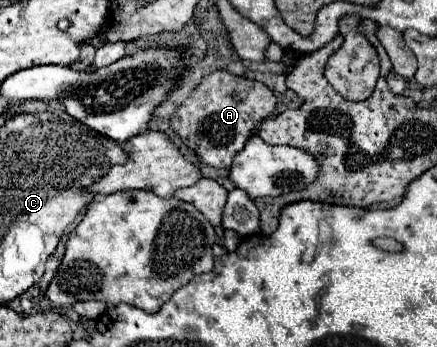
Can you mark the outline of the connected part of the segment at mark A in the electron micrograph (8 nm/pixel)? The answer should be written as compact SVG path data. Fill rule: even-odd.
M213 71L205 75L193 93L179 105L171 117L171 127L205 165L229 169L235 153L245 147L253 129L275 111L275 103L273 91L263 83L227 71Z

